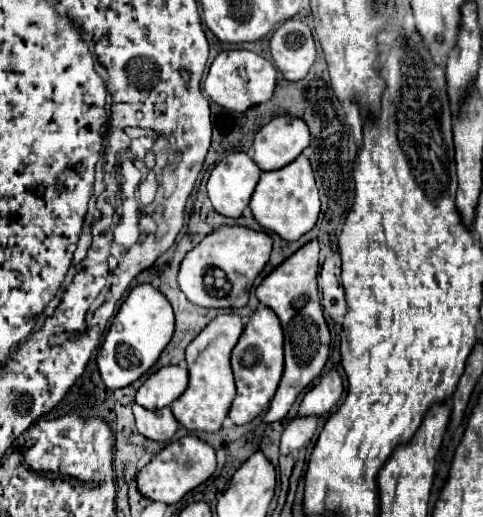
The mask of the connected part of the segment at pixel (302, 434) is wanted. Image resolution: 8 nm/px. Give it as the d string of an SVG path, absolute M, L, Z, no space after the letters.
M295 417L287 423L281 435L281 455L289 455L291 451L303 449L317 429L317 417Z

